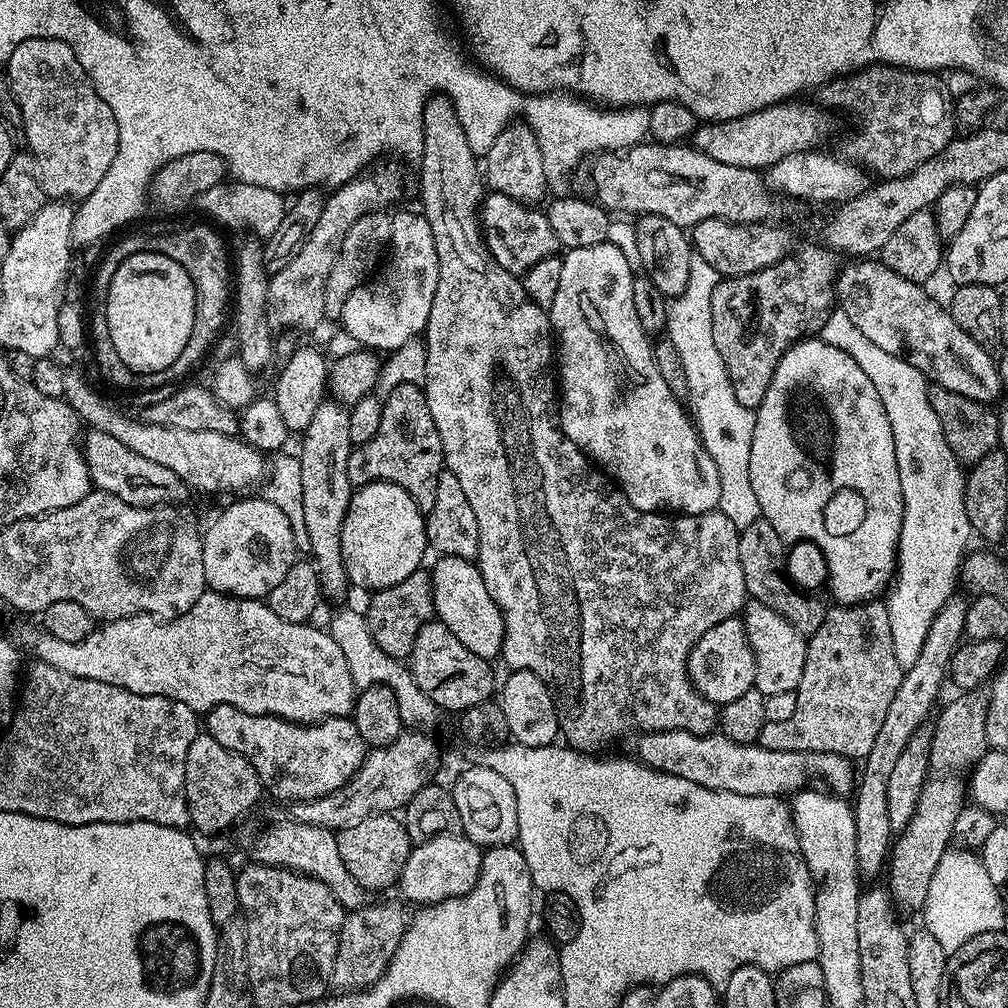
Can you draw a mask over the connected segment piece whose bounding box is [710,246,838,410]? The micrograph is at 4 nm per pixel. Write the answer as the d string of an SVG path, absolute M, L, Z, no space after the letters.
M801 247L795 254L760 272L721 279L712 291L710 314L714 346L718 346L718 354L722 356L722 362L726 366L726 374L734 386L734 398L738 398L742 406L753 410L760 407L762 398L766 398L766 390L770 386L776 364L780 361L780 355L807 333L804 331L811 320L819 321L833 307L834 277L838 272L838 263L836 264L832 257L835 255L827 247L819 247Z

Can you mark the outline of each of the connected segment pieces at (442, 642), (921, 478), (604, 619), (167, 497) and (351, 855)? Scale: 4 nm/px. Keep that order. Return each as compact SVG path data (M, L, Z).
M433 622L418 630L410 657L410 671L426 698L445 713L461 714L470 707L491 701L498 688L498 676L496 680L492 667L489 661L478 658L474 650L466 650L445 624Z
M829 311L820 326L819 339L834 344L846 354L850 354L850 358L858 362L862 374L866 374L866 378L874 382L874 390L878 390L878 398L882 398L882 406L886 406L886 418L890 418L890 430L894 434L894 454L898 458L898 478L902 486L903 508L900 537L896 543L896 566L886 592L886 603L890 614L890 638L894 638L894 658L898 658L898 666L901 670L905 670L914 666L922 646L925 645L926 634L930 631L935 615L942 610L943 604L957 589L956 575L962 572L962 561L969 551L968 539L973 539L974 536L970 518L966 518L964 501L966 472L946 440L942 422L938 422L938 414L934 414L934 406L930 406L929 377L919 368L915 368L903 355L895 356L887 350L882 350L882 346L874 346L874 342L870 342L870 338L866 338L866 334L862 334L862 330L854 326L854 322L850 322L845 312Z
M433 94L424 103L424 146L418 159L420 159L420 200L424 203L422 215L430 222L430 230L434 230L434 242L438 246L438 274L440 275L438 290L434 290L434 306L430 306L430 318L422 333L422 343L425 346L426 354L426 374L422 391L430 406L430 418L434 418L434 426L438 426L438 434L442 438L447 471L452 472L454 478L458 478L462 491L466 493L466 498L474 509L474 515L478 517L478 534L480 535L478 567L490 594L496 600L496 605L500 607L500 612L504 616L502 660L509 664L507 666L509 669L525 668L538 674L538 678L549 682L552 680L552 648L564 648L564 656L568 656L568 660L564 660L564 668L568 668L568 664L572 664L572 668L580 668L580 652L592 652L592 648L596 648L596 644L604 644L604 652L608 652L608 648L612 648L612 652L620 652L620 656L624 656L624 652L628 652L628 656L636 656L636 652L632 652L632 648L636 648L636 644L628 644L628 640L636 640L636 636L628 636L628 632L652 632L652 640L656 640L656 644L652 644L652 656L656 656L656 668L648 668L648 652L644 652L644 660L640 660L640 664L636 664L636 660L624 660L624 664L632 664L632 668L624 668L624 672L660 672L660 664L664 664L664 676L660 676L660 680L672 680L672 688L676 688L676 700L680 700L680 692L684 692L684 720L680 720L680 716L676 716L676 720L660 720L660 716L656 716L656 720L652 720L652 716L648 716L648 712L660 712L660 708L652 708L652 704L664 704L664 696L660 696L660 692L656 692L656 700L648 701L646 698L648 684L644 684L644 676L636 676L636 680L632 680L634 684L625 684L621 688L621 691L625 691L628 687L634 687L633 697L641 699L638 705L633 705L635 713L629 716L623 717L613 712L581 718L576 716L576 709L573 713L565 713L564 710L569 708L572 702L561 702L557 706L556 712L560 719L563 739L568 739L565 741L571 747L580 750L585 747L583 744L596 744L599 740L614 735L623 725L646 732L665 732L671 728L684 728L688 732L701 734L713 731L718 720L718 708L694 687L691 678L688 677L688 655L698 642L698 638L702 638L702 634L706 634L706 630L710 630L710 626L737 615L746 603L742 562L738 558L740 529L734 526L734 522L730 522L730 518L726 518L726 514L722 514L718 510L703 512L697 516L686 516L661 514L656 510L634 507L625 498L619 487L599 467L590 463L585 452L574 442L570 442L570 438L566 438L566 434L560 429L558 415L558 380L554 375L552 321L549 313L545 309L539 308L528 297L521 277L502 270L502 266L498 266L494 262L490 250L484 245L478 205L486 195L486 184L482 179L481 165L480 168L476 165L477 153L472 151L466 130L462 128L462 122L456 113L456 106L452 102L452 97L447 94Z
M88 428L82 436L82 451L88 473L92 479L93 489L109 492L122 502L133 504L139 508L153 508L156 504L180 502L186 493L186 486L174 474L174 470L166 470L166 466L153 462L151 458L142 458L142 454L134 454L130 446L122 446L118 438L106 434L97 428Z
M392 814L366 818L362 822L358 822L358 826L341 828L336 841L338 842L338 854L342 854L342 862L346 866L346 870L350 870L354 882L358 882L365 890L388 888L391 884L393 887L400 877L401 869L406 866L406 858L412 853L414 847L414 842L408 837L408 831L404 828L403 823Z

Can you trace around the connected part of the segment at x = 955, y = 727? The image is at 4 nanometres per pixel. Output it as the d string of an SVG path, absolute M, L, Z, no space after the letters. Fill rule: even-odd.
M981 686L969 692L956 694L940 713L939 711L935 713L936 725L932 728L932 736L930 735L929 769L924 787L915 797L912 816L899 833L900 838L895 839L890 852L890 865L886 872L886 876L890 878L888 884L893 901L896 901L901 909L923 909L926 894L930 890L930 882L934 878L934 870L938 870L940 859L949 851L948 843L953 843L956 819L960 817L965 807L965 773L969 771L973 762L984 757L989 747L986 734L989 702L988 688ZM960 772L964 772L964 776Z

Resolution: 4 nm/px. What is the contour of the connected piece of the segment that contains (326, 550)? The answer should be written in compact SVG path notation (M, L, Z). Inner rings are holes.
M326 398L314 413L310 426L302 433L300 473L302 474L302 510L306 517L306 534L314 565L320 575L323 591L340 592L349 587L342 562L342 522L353 494L350 478L346 478L346 462L354 445L350 442L348 408L335 398Z

